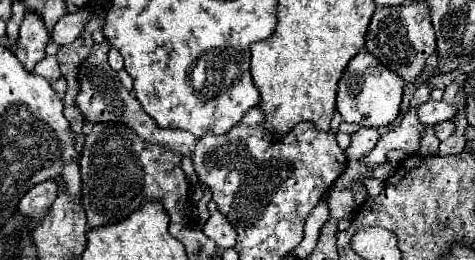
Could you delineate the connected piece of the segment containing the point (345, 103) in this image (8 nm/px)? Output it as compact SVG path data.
M360 51L344 69L344 75L338 83L338 101L336 109L342 119L348 123L356 123L360 127L384 127L390 125L400 113L404 81L388 71L374 55L368 51Z

